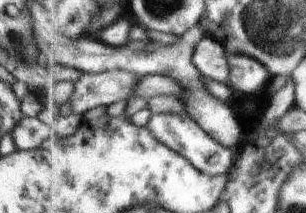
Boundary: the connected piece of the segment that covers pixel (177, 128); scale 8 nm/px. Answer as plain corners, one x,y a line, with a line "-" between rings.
153,114
149,123
149,128
154,132
154,135
162,143
167,143
172,149
180,152
184,157
187,157
200,171
206,172
213,176
221,176
229,174
233,171
239,154
231,147
226,147
221,144
216,138
213,138
194,118
186,114

